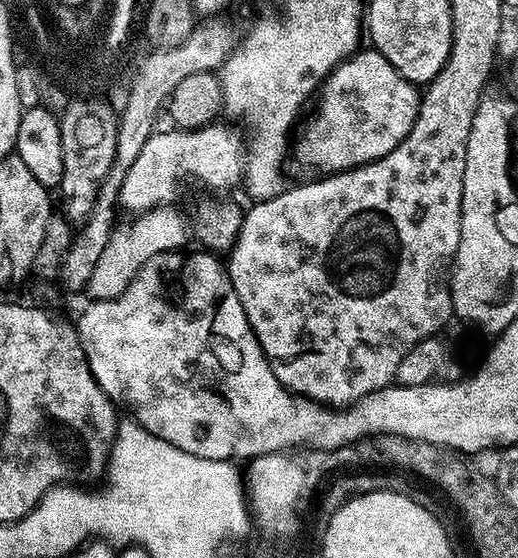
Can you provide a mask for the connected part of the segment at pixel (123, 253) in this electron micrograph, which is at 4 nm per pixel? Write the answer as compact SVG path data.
M159 207L148 209L145 213L137 214L131 225L119 224L110 234L110 240L104 247L103 261L96 263L96 271L88 286L89 296L94 299L116 297L126 284L134 277L135 267L148 264L153 257L162 253L172 253L183 248L188 241L188 221L174 210L174 207Z

